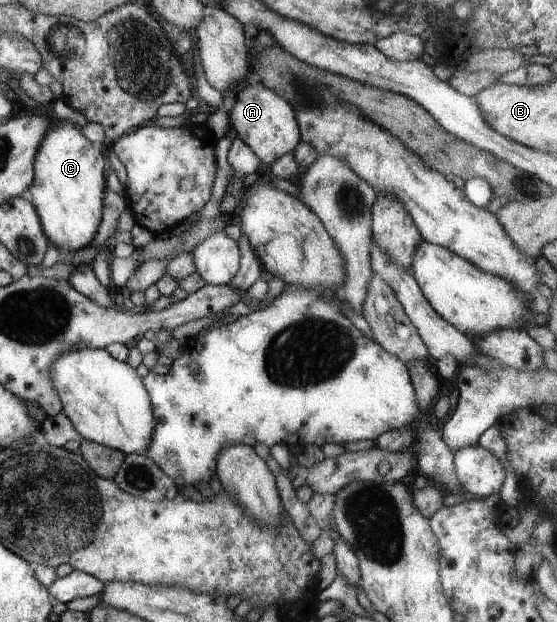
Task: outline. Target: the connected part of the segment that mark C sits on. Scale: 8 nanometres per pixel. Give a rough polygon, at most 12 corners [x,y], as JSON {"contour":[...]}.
{"contour":[[52,123],[28,192],[64,252],[98,230],[107,145]]}

